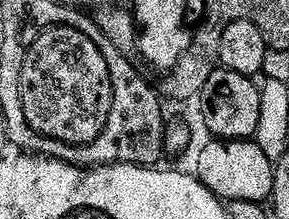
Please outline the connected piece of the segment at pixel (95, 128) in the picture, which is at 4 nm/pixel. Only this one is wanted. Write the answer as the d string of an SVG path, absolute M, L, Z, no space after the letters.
M66 26L47 29L32 43L24 59L20 79L24 115L47 142L88 145L107 125L114 83L101 46L87 35L83 30Z

